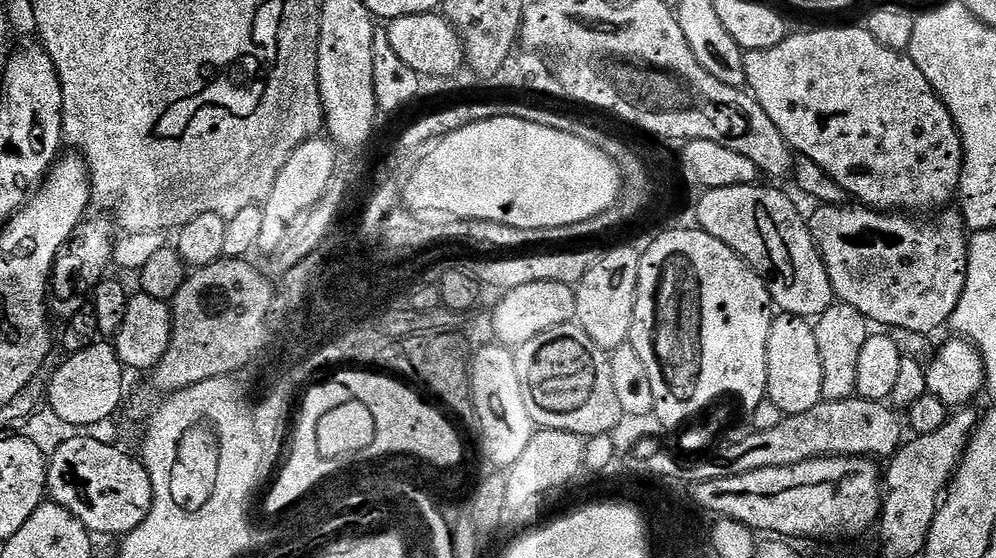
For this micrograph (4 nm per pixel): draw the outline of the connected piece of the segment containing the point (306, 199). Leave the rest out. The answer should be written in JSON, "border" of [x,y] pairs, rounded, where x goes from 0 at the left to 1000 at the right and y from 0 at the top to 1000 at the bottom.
{"border":[[[314,247],[303,254],[287,285],[287,294],[275,326],[274,341],[267,353],[261,373],[263,384],[263,412],[259,418],[257,444],[260,450],[275,455],[280,448],[291,398],[315,369],[324,351],[327,330],[335,308],[338,280],[338,260],[329,247]]]}

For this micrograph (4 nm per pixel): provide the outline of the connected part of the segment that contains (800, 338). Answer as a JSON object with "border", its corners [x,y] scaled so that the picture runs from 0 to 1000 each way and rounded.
{"border":[[[779,563],[775,568],[773,606],[769,606],[770,715],[781,728],[788,746],[809,742],[826,717],[825,642],[821,634],[819,590],[806,566]]]}

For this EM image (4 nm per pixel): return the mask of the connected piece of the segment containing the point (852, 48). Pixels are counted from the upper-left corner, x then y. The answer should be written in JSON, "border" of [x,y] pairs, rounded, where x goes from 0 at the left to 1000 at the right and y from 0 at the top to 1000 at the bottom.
{"border":[[[870,48],[863,50],[823,50],[820,57],[796,56],[781,82],[773,90],[757,90],[747,95],[747,124],[749,125],[750,163],[769,197],[773,219],[781,226],[785,247],[796,274],[813,283],[813,290],[821,290],[841,333],[845,333],[852,353],[860,351],[864,367],[881,376],[903,376],[908,384],[936,384],[939,373],[948,376],[957,364],[958,353],[964,341],[964,314],[966,312],[966,290],[968,289],[968,263],[964,253],[964,242],[960,231],[958,211],[954,211],[954,197],[942,176],[942,168],[930,147],[926,125],[918,118],[918,111],[907,93],[899,93],[890,82],[886,82],[878,68],[878,61],[871,57]]]}

